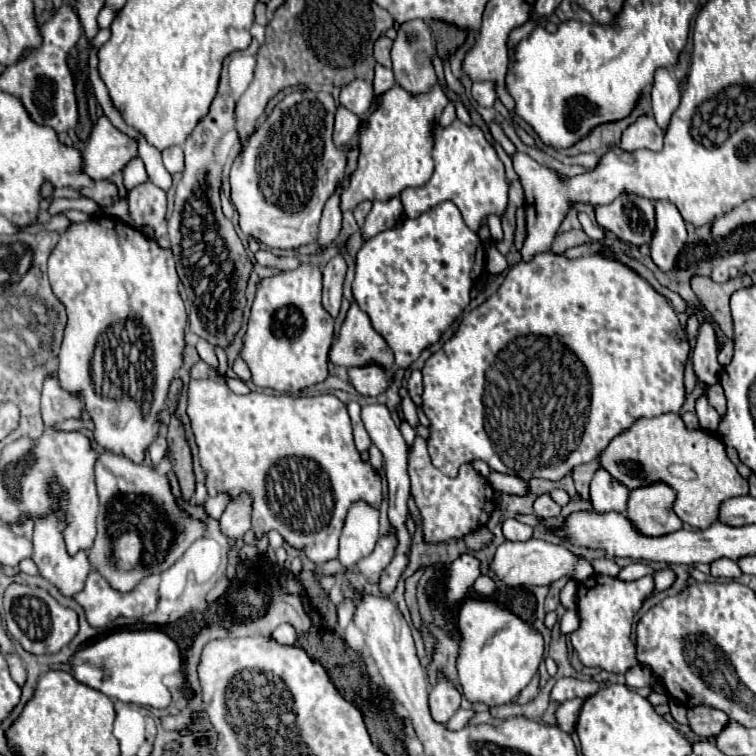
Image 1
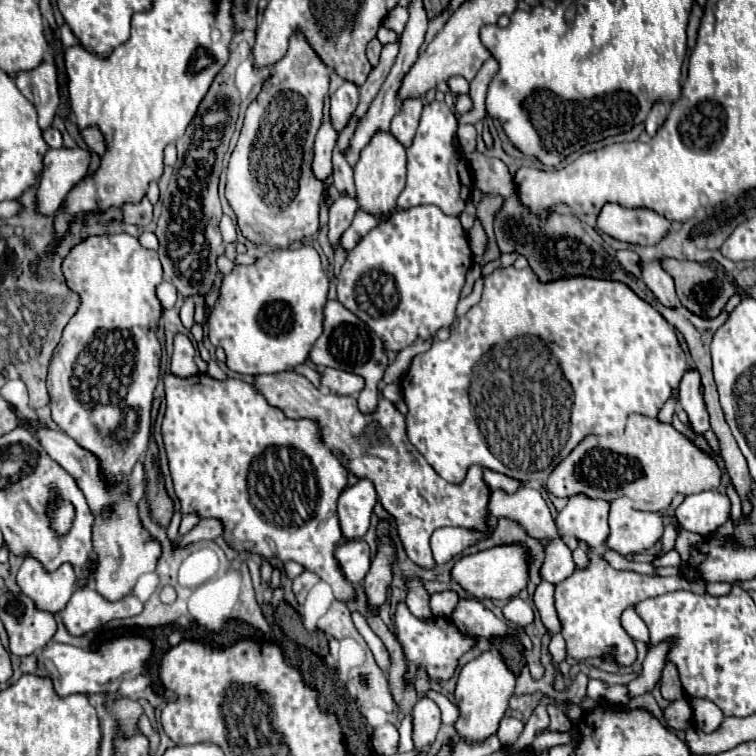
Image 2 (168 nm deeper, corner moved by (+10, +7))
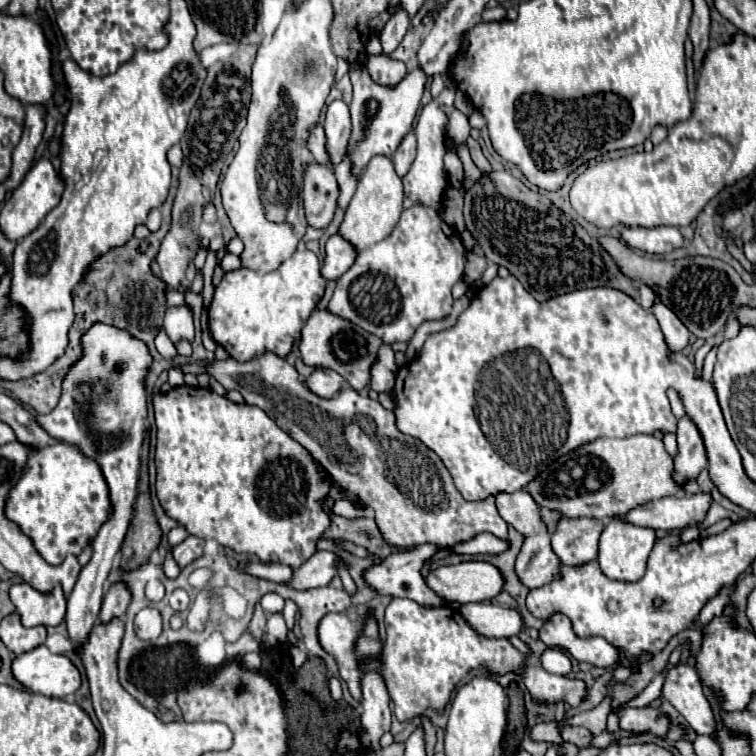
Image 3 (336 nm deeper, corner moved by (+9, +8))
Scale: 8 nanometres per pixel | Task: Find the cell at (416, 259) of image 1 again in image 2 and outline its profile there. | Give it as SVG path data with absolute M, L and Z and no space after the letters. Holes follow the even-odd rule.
M431 204L397 210L363 236L361 242L347 254L341 274L337 276L337 296L345 308L359 316L383 340L385 350L401 352L417 340L433 338L439 328L449 328L453 324L455 308L471 262L473 252L457 216L449 216Z

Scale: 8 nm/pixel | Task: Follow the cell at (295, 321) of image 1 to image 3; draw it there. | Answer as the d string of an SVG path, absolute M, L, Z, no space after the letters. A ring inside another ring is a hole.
M300 247L270 275L258 275L250 269L230 271L222 277L210 303L210 333L236 361L250 361L262 355L262 351L274 351L286 357L294 341L298 341L306 319L322 299L324 287L320 261L306 247Z

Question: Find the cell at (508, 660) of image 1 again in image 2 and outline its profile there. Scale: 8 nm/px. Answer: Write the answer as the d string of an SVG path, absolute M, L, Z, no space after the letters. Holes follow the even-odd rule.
M487 650L481 656L477 656L475 660L467 662L457 678L457 688L455 688L455 702L459 704L461 716L455 722L457 734L465 740L485 740L487 736L497 732L499 720L503 718L509 698L515 690L515 682L517 676L511 672L511 668L505 664L505 660L501 658L501 654L497 654L495 650Z

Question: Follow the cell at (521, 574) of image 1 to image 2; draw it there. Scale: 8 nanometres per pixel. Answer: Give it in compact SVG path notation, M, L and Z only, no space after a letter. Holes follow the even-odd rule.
M503 544L481 550L477 554L463 556L455 562L451 574L453 578L477 600L491 598L491 600L511 600L517 596L529 582L529 558L531 552L523 544Z

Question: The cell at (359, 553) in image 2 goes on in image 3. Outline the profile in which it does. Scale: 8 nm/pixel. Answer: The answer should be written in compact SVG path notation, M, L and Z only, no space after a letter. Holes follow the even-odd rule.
M316 551L308 561L294 569L292 579L286 583L296 591L306 591L314 587L324 587L336 575L338 559L330 551Z

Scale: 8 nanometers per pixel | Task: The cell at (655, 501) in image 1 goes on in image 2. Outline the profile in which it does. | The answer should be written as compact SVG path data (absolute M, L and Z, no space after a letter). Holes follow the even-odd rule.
M621 496L611 502L609 528L611 534L607 538L607 546L623 556L629 556L659 542L665 526L661 514L635 510L633 500Z

